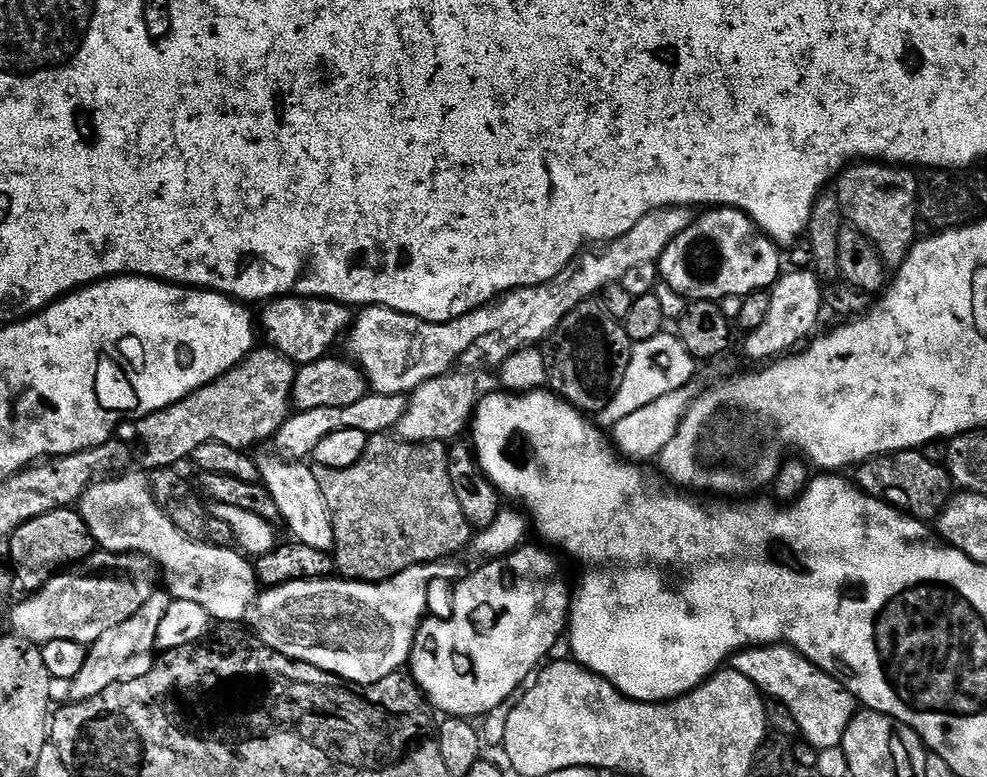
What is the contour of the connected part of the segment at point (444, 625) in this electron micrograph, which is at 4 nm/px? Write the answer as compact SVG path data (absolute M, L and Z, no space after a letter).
M521 546L507 556L489 559L481 563L484 565L473 576L465 575L455 585L452 617L449 620L425 619L416 632L410 675L416 679L432 707L445 717L483 718L500 704L509 703L521 691L520 683L549 659L547 656L552 647L569 627L574 596L570 588L568 592L568 580L559 562L547 547L528 547Z

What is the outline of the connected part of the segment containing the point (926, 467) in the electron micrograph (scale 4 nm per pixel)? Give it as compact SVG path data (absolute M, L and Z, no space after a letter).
M920 450L875 456L872 460L865 460L855 472L854 483L857 488L886 502L891 508L897 508L899 512L907 512L915 520L935 521L954 495L954 481L947 467L930 462L930 458L926 458Z

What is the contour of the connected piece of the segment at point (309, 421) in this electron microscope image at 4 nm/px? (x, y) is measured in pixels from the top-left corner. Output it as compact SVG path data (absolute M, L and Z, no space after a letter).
M370 394L366 398L362 398L362 402L354 402L354 406L342 406L341 408L323 408L322 410L308 410L306 412L296 412L289 415L284 421L274 437L275 451L279 453L285 460L295 460L304 462L309 459L314 450L314 446L318 446L318 442L322 442L322 438L326 438L326 434L334 434L334 430L362 430L369 434L388 434L395 429L396 423L400 421L400 415L408 409L409 397L403 396L377 396Z

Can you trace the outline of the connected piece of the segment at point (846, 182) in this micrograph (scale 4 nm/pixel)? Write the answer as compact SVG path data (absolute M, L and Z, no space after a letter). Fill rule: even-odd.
M853 162L835 181L834 191L840 200L845 221L876 247L885 265L900 265L918 239L917 179L917 173L904 166L883 162Z

